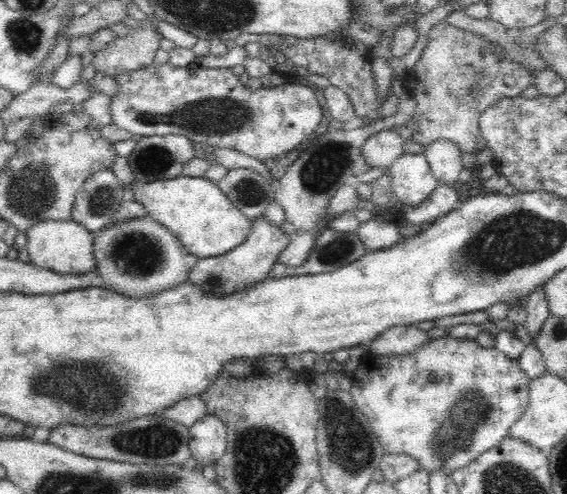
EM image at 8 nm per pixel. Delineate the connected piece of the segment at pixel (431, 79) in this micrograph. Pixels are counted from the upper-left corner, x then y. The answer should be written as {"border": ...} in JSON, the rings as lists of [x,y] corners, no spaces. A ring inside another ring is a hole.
{"border":[[[445,21],[438,22],[435,26],[431,26],[427,34],[427,46],[421,58],[409,73],[409,77],[403,80],[406,85],[413,86],[413,98],[416,100],[416,107],[411,114],[411,120],[415,123],[413,141],[427,148],[432,143],[449,140],[457,145],[461,152],[477,156],[487,148],[480,132],[481,114],[501,98],[523,97],[521,92],[533,86],[533,78],[537,76],[538,72],[533,68],[512,62],[507,52],[503,50],[499,52],[496,43],[473,32],[456,28]]]}

